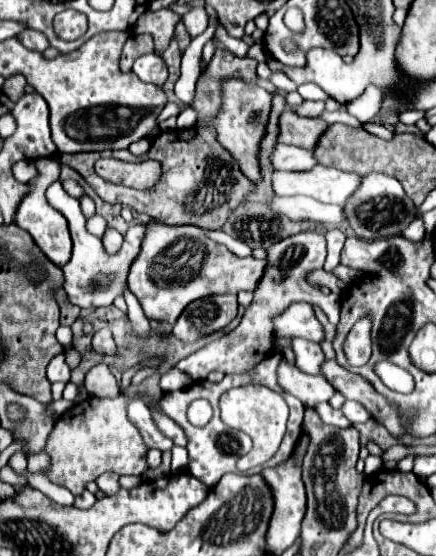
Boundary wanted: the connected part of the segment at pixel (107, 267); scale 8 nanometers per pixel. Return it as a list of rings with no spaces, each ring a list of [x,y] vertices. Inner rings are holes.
[[[57,180],[53,186],[47,188],[47,202],[59,210],[67,222],[69,222],[69,230],[71,230],[71,238],[73,238],[73,256],[69,260],[69,264],[65,264],[63,272],[65,272],[65,292],[71,300],[71,304],[77,304],[81,308],[91,308],[91,306],[109,306],[113,304],[115,296],[123,294],[123,286],[125,286],[125,278],[129,272],[131,262],[135,260],[139,248],[141,248],[141,240],[145,234],[145,226],[143,224],[135,224],[129,228],[129,232],[125,234],[125,242],[121,246],[121,252],[117,256],[109,256],[101,244],[101,240],[93,234],[89,234],[87,226],[85,226],[85,216],[81,212],[81,204],[77,198],[71,198],[61,182]],[[131,250],[131,260],[129,260],[129,252]]]

